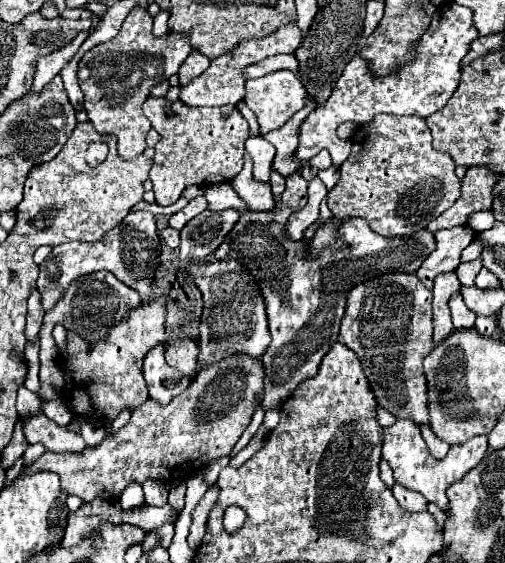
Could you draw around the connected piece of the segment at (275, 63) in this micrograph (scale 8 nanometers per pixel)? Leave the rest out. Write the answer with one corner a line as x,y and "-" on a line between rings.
279,54
279,56
265,58
263,62
247,68
247,78
261,78
261,76
267,76
267,74
277,72
277,70
291,70
293,74
297,74
299,60
293,54

